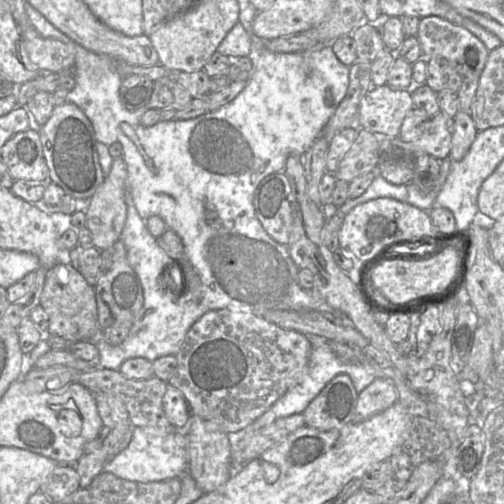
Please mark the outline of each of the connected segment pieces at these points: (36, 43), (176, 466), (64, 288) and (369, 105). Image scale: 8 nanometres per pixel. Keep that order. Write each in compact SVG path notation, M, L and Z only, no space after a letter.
M32 25L22 29L22 37L30 61L41 72L59 72L73 68L75 54L67 44L40 36Z
M135 427L128 446L104 466L103 472L143 483L181 477L188 471L188 439L180 430L159 427Z
M58 263L47 269L40 306L49 317L48 334L60 336L71 342L97 338L99 335L95 289L70 263Z
M388 84L372 87L361 100L356 125L382 138L397 138L405 116L413 108L409 89L396 89Z

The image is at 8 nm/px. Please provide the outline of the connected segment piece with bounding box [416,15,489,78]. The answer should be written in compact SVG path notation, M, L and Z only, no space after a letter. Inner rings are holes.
M426 16L420 18L416 37L422 49L422 58L442 57L448 60L463 78L469 75L480 76L484 69L489 50L484 43L467 29L451 23L439 16ZM472 48L477 53L475 66L466 62L466 51Z

